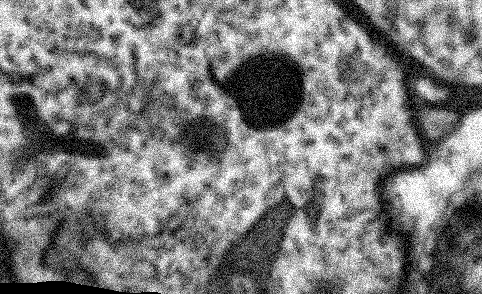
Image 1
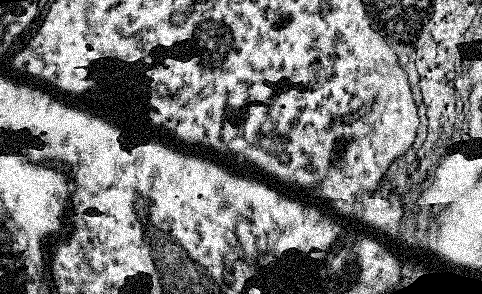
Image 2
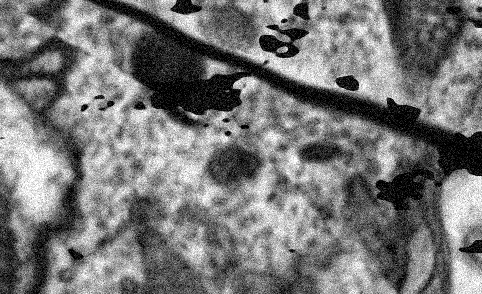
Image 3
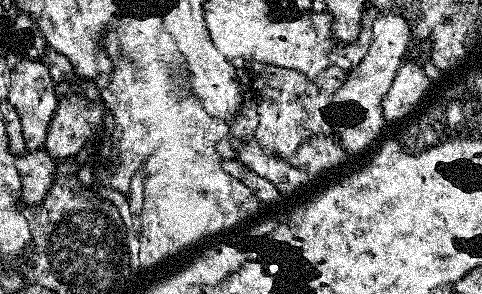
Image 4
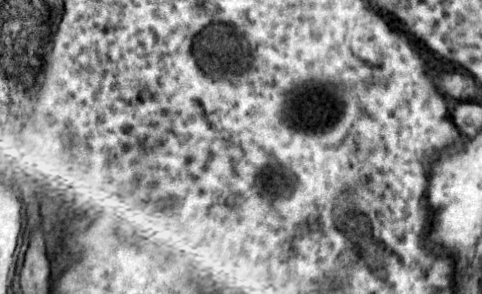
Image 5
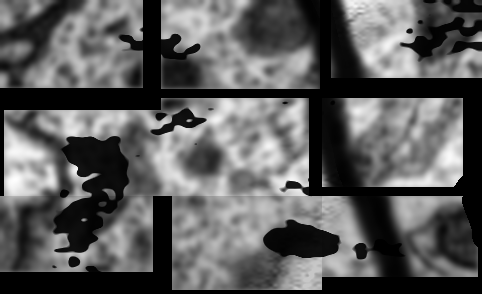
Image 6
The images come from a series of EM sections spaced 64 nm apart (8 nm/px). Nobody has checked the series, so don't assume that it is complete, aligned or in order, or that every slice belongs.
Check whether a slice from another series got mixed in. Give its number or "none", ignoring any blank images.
4

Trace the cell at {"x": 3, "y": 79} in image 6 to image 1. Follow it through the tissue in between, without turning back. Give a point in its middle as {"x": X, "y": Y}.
{"x": 436, "y": 122}

